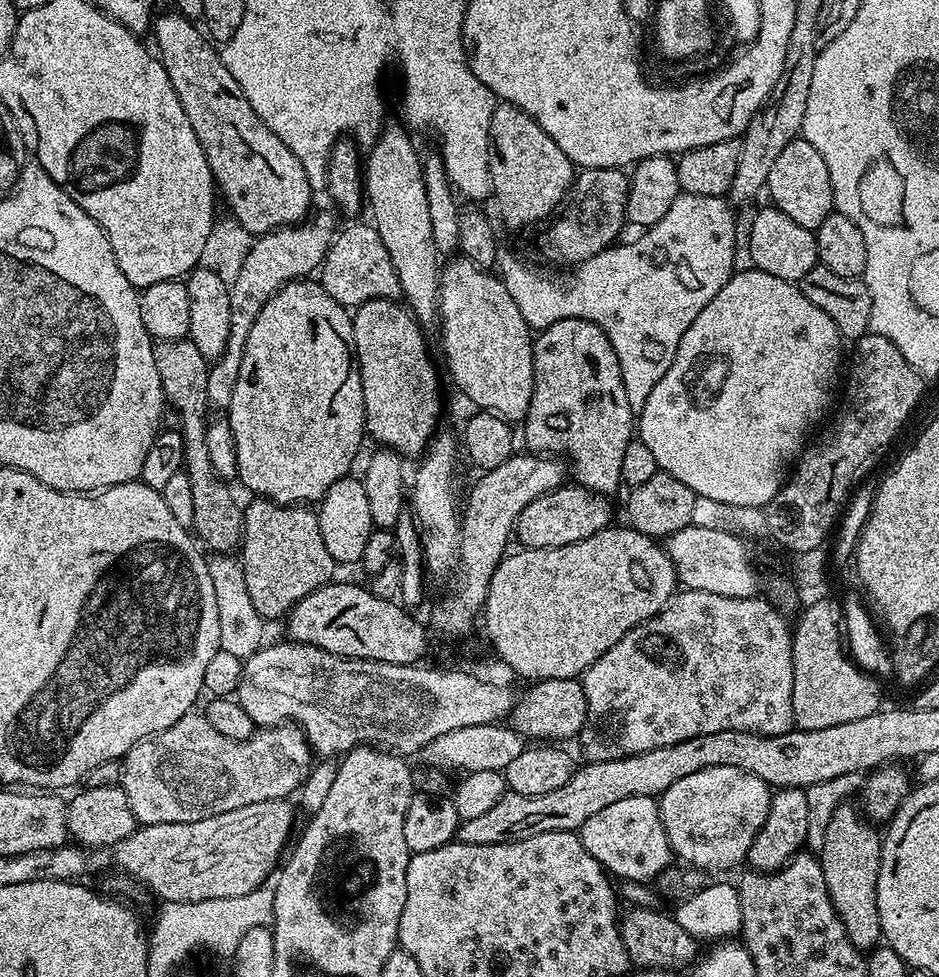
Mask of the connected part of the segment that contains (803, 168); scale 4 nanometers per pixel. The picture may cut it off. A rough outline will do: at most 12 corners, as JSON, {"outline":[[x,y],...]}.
{"outline":[[810,142],[782,149],[766,196],[798,226],[834,211],[830,170]]}

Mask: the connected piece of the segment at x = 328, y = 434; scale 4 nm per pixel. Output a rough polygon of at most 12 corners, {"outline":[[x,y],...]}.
{"outline":[[262,306],[226,410],[239,483],[311,505],[366,440],[349,309]]}

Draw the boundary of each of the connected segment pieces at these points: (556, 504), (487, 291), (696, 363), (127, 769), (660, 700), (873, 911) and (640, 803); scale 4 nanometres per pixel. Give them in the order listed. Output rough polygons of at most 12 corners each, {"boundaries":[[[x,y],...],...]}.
{"boundaries":[[[555,488],[522,510],[525,548],[582,542],[613,523],[609,497]],[[440,269],[440,340],[477,409],[523,421],[533,329],[499,275]],[[736,272],[638,414],[659,471],[763,508],[842,376],[793,281]],[[193,710],[122,757],[137,825],[291,797],[295,727],[218,734]],[[680,590],[583,674],[588,762],[792,723],[767,599]],[[840,804],[818,851],[850,942],[881,943],[881,833]],[[650,796],[622,798],[578,835],[620,880],[663,877],[674,853]]]}

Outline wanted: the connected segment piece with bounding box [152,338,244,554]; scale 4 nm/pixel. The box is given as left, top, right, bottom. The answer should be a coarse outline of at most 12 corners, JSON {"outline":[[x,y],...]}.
{"outline":[[187,338],[153,347],[180,419],[192,528],[209,553],[240,547],[244,513],[206,450],[210,361]]}

